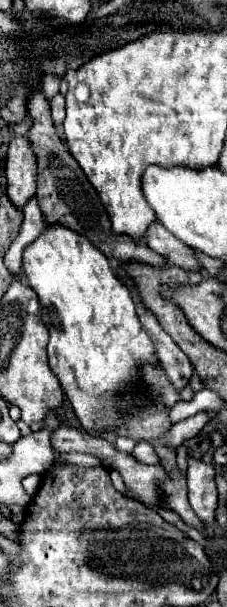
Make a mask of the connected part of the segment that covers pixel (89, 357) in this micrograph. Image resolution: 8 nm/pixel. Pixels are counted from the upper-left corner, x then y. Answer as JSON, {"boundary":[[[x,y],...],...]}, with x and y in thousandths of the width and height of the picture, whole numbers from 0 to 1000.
{"boundary":[[[203,369],[185,386],[106,409],[97,448],[115,451],[132,474],[150,474],[150,481],[167,484],[185,517],[194,517],[185,524],[220,544],[220,563],[211,563],[220,606],[256,619],[300,652],[300,662],[317,666],[370,708],[388,712],[555,708],[520,715],[573,715],[581,722],[643,725],[643,728],[705,725],[749,705],[740,675],[714,672],[714,666],[687,666],[687,669],[652,666],[652,672],[626,669],[608,679],[590,679],[590,685],[537,685],[529,679],[511,679],[520,675],[520,666],[502,662],[511,649],[599,629],[608,606],[634,596],[661,596],[661,593],[696,596],[696,590],[661,557],[643,554],[643,547],[608,530],[573,481],[520,461],[476,425],[432,409],[414,409],[370,389],[317,382],[308,376],[282,376],[273,369]]]}

